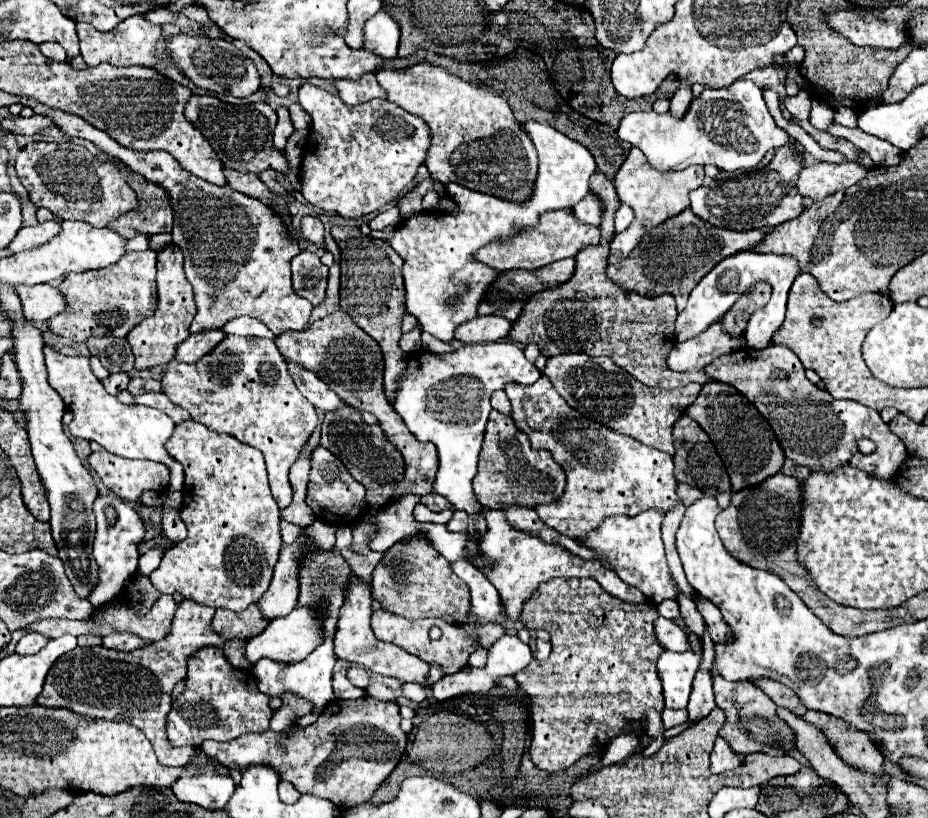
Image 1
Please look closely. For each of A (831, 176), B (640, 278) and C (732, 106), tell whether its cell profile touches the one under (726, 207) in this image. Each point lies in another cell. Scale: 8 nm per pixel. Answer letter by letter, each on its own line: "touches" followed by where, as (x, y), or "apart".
A: touches (796, 185)
B: touches (724, 227)
C: touches (783, 144)

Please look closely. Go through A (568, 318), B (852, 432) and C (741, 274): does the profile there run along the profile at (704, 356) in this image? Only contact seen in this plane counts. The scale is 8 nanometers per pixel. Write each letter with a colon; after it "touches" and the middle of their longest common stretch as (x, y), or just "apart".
A: touches (678, 371)
B: touches (722, 355)
C: touches (699, 333)

